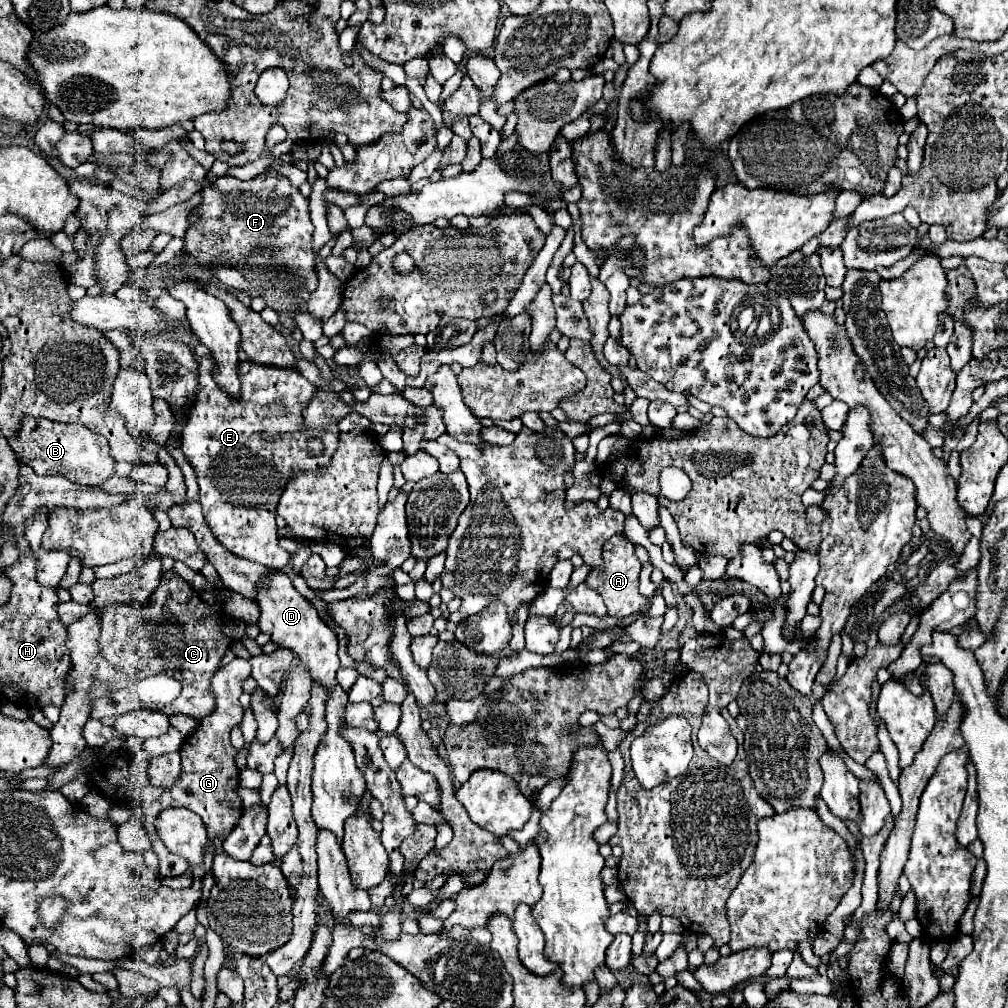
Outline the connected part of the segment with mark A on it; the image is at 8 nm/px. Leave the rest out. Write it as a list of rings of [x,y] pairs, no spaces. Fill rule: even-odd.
[[[619,533],[619,535],[613,535],[611,539],[605,541],[605,563],[601,569],[595,569],[587,577],[585,585],[595,589],[603,597],[611,617],[623,619],[623,617],[629,617],[631,613],[641,611],[649,603],[649,599],[639,593],[639,571],[641,571],[641,563],[635,555],[633,543],[625,535]]]

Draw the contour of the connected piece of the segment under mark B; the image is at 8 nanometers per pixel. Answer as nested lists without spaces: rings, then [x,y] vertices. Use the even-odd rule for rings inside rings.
[[[25,415],[19,433],[9,437],[19,463],[29,465],[39,475],[63,475],[79,485],[101,485],[115,471],[115,461],[109,453],[107,439],[77,423],[55,423],[43,417]]]

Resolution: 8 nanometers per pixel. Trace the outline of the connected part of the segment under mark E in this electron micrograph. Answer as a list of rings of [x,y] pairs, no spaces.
[[[195,355],[197,363],[199,363],[199,375],[197,375],[197,381],[199,381],[199,391],[197,391],[197,399],[189,411],[189,421],[183,429],[183,441],[181,441],[181,451],[185,455],[185,459],[189,461],[189,465],[195,469],[197,473],[197,483],[199,483],[199,495],[201,495],[201,505],[203,505],[203,517],[207,521],[207,525],[211,527],[211,531],[215,533],[215,537],[219,539],[219,543],[229,549],[233,555],[237,557],[243,557],[243,559],[249,559],[249,561],[255,561],[255,563],[261,563],[265,565],[267,569],[283,569],[287,563],[289,563],[289,553],[285,549],[279,547],[279,535],[277,535],[277,525],[275,525],[275,515],[277,515],[277,505],[279,505],[279,499],[287,487],[287,483],[297,475],[297,473],[303,473],[303,471],[323,471],[329,467],[331,463],[331,457],[309,457],[307,453],[307,443],[305,443],[305,437],[309,437],[309,431],[303,431],[303,409],[311,403],[317,387],[311,385],[297,369],[291,369],[291,367],[273,367],[273,365],[261,365],[261,363],[255,363],[255,361],[239,361],[237,363],[237,375],[239,375],[239,381],[241,381],[241,391],[239,391],[239,397],[231,397],[225,389],[221,389],[217,383],[215,383],[215,365],[217,361],[213,357],[199,357]]]

